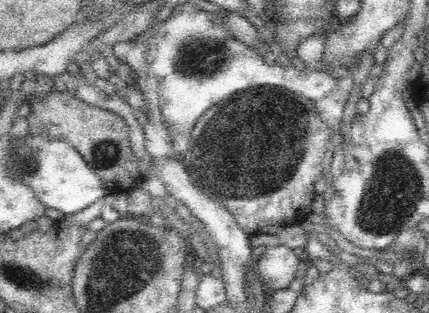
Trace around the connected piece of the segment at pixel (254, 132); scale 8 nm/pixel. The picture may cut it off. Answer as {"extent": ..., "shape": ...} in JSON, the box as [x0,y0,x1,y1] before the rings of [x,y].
{"extent":[180,86,331,237],"shape":[[[279,86],[249,88],[222,101],[221,105],[215,105],[215,109],[209,108],[203,117],[199,117],[189,135],[189,149],[180,157],[191,181],[205,196],[225,206],[238,226],[251,237],[257,235],[261,227],[299,224],[312,212],[315,183],[321,180],[321,165],[329,158],[327,143],[331,139],[331,131],[317,115],[315,105],[306,97],[299,97]]]}

